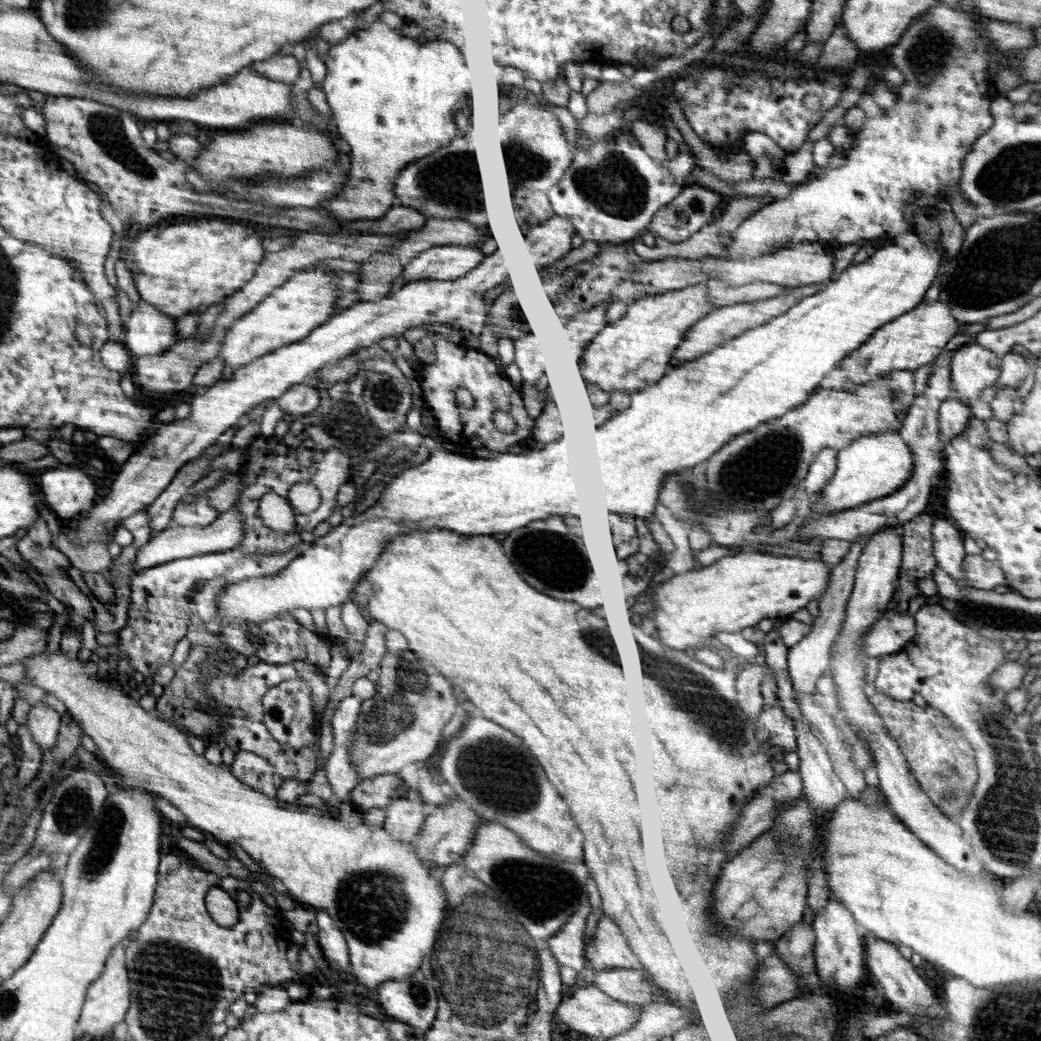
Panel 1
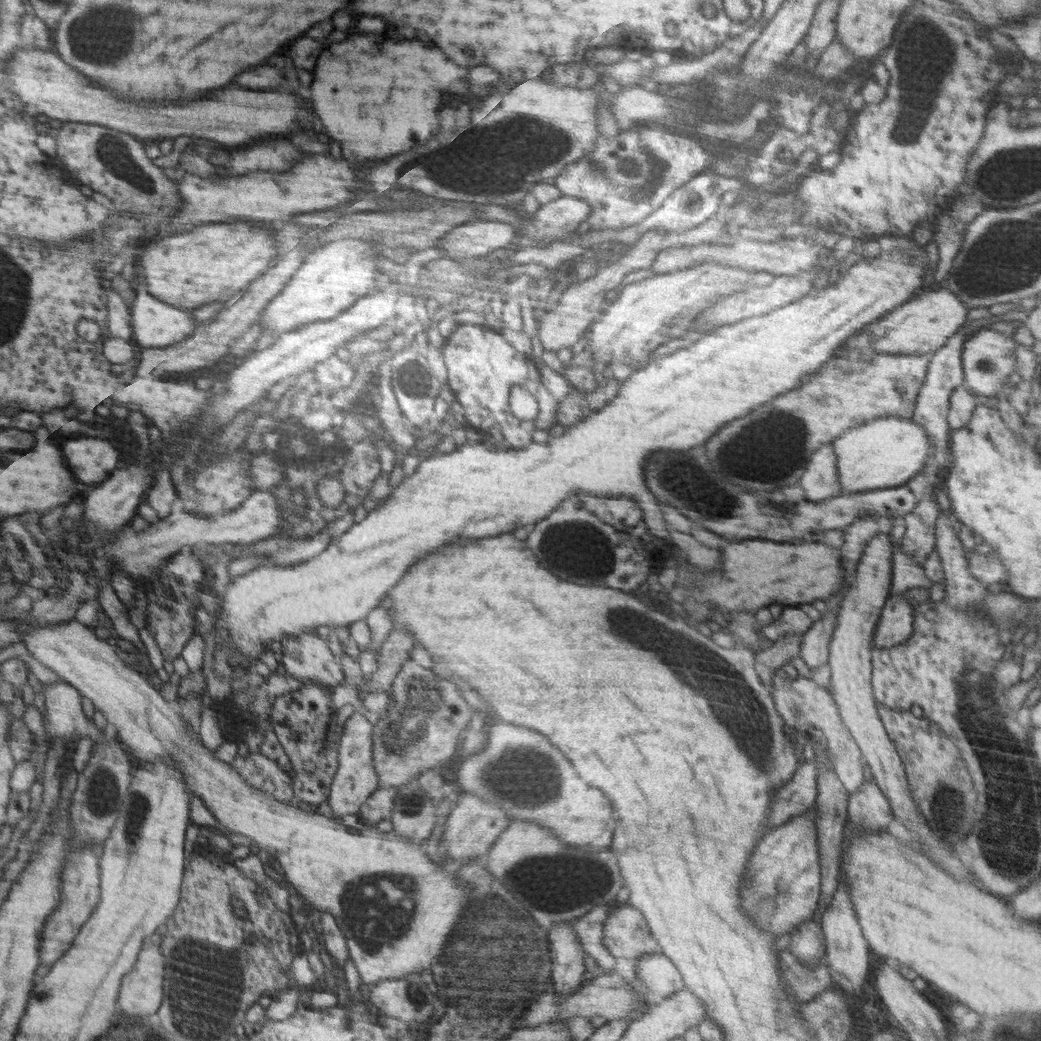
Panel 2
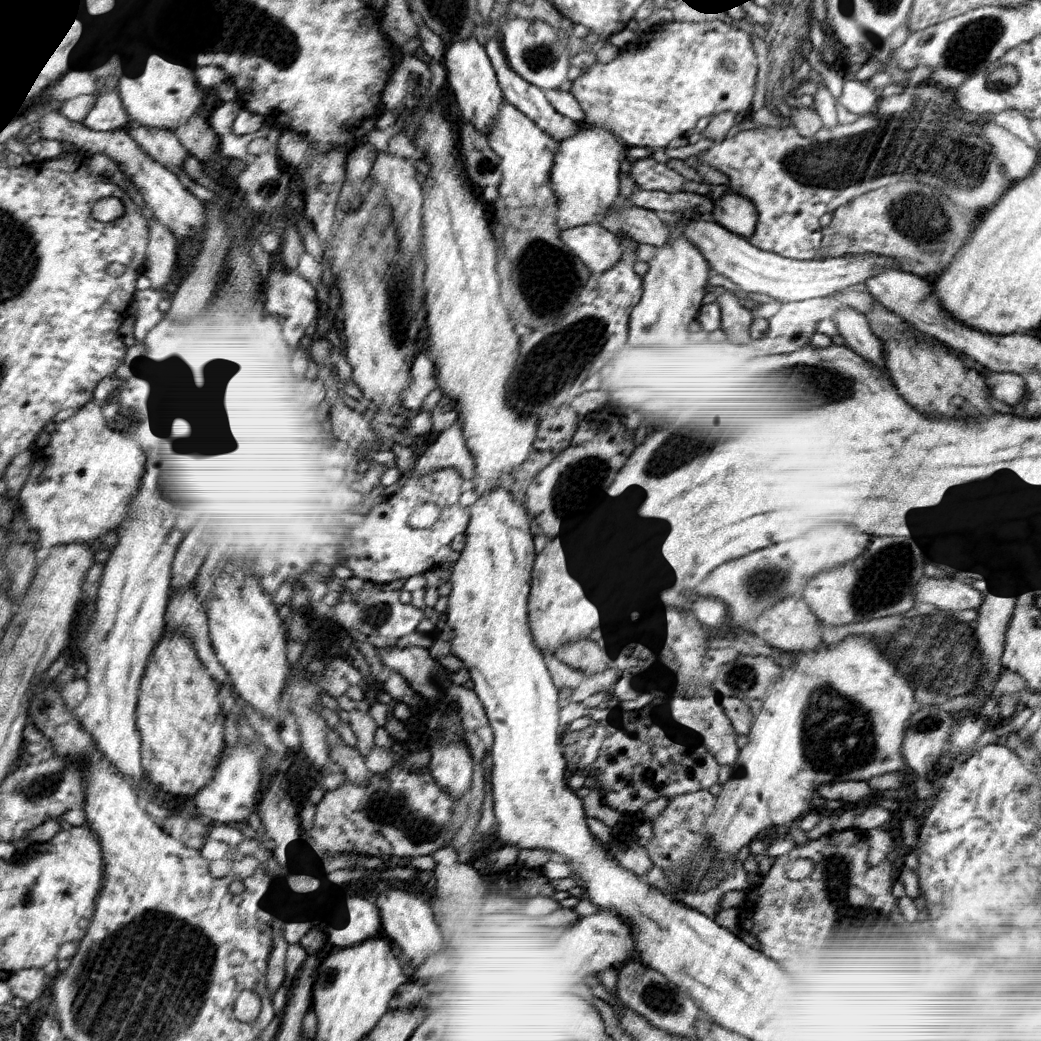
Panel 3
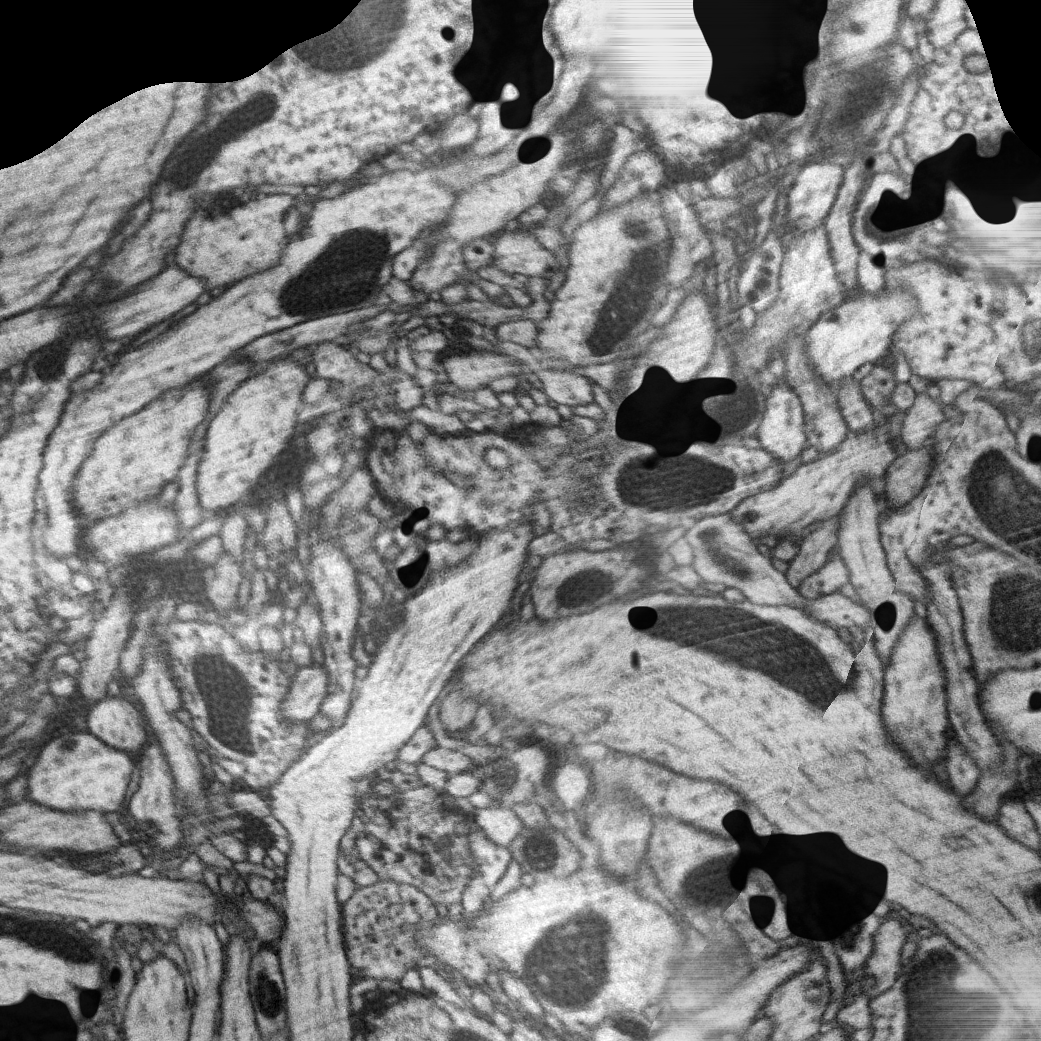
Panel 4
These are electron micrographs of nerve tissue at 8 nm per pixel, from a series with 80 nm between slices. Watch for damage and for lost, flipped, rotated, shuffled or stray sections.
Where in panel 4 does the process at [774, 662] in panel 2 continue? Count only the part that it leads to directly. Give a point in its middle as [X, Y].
[813, 556]

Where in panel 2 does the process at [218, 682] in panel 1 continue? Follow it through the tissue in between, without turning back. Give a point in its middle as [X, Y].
[248, 720]

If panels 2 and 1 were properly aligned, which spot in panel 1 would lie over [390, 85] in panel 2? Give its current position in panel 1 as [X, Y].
[406, 86]

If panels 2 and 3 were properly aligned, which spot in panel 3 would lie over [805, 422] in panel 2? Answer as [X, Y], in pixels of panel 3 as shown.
[535, 240]

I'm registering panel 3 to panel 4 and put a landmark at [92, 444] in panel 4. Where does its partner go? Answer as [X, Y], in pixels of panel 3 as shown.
[138, 730]

